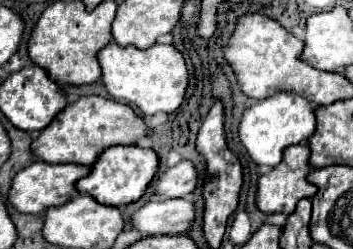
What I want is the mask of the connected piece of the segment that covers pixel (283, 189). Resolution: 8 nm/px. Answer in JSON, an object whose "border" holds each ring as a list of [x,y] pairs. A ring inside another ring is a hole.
{"border":[[[293,144],[293,146],[285,148],[281,164],[275,166],[273,172],[259,178],[259,182],[257,182],[257,206],[261,212],[265,212],[265,214],[273,214],[273,212],[291,214],[301,198],[313,198],[313,194],[317,194],[317,186],[309,184],[309,180],[307,180],[307,174],[311,170],[309,152],[311,150],[307,144]]]}

